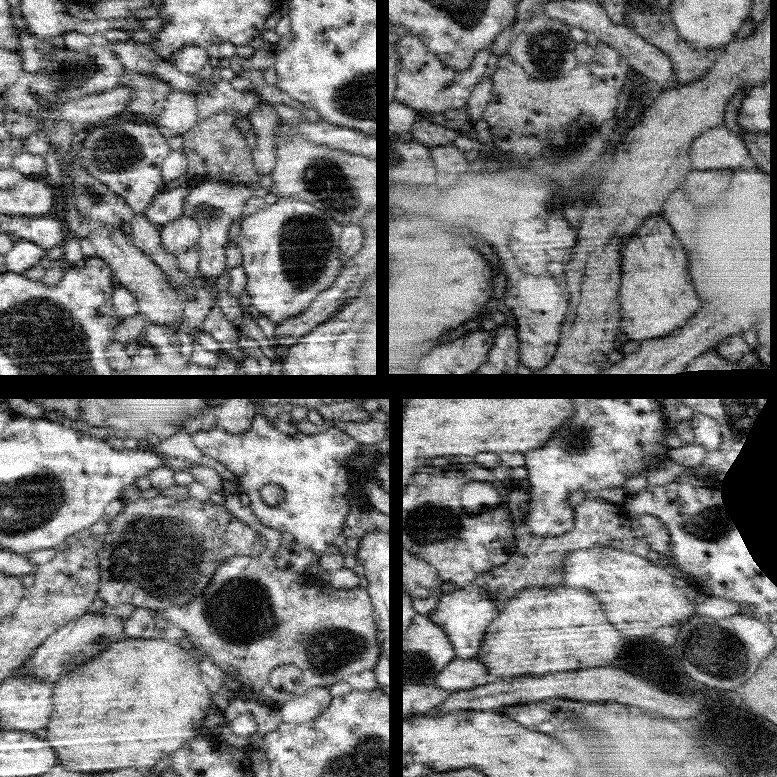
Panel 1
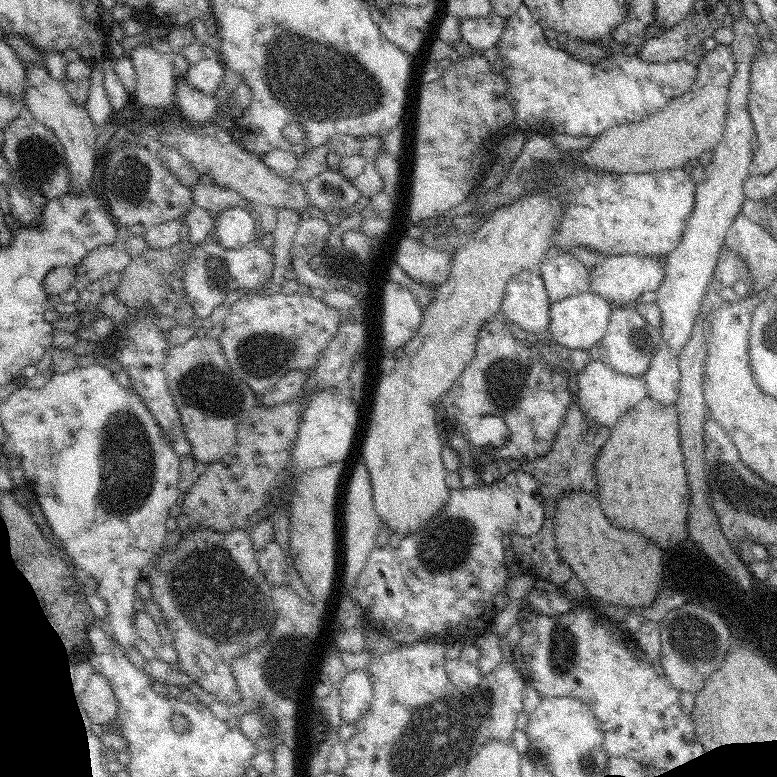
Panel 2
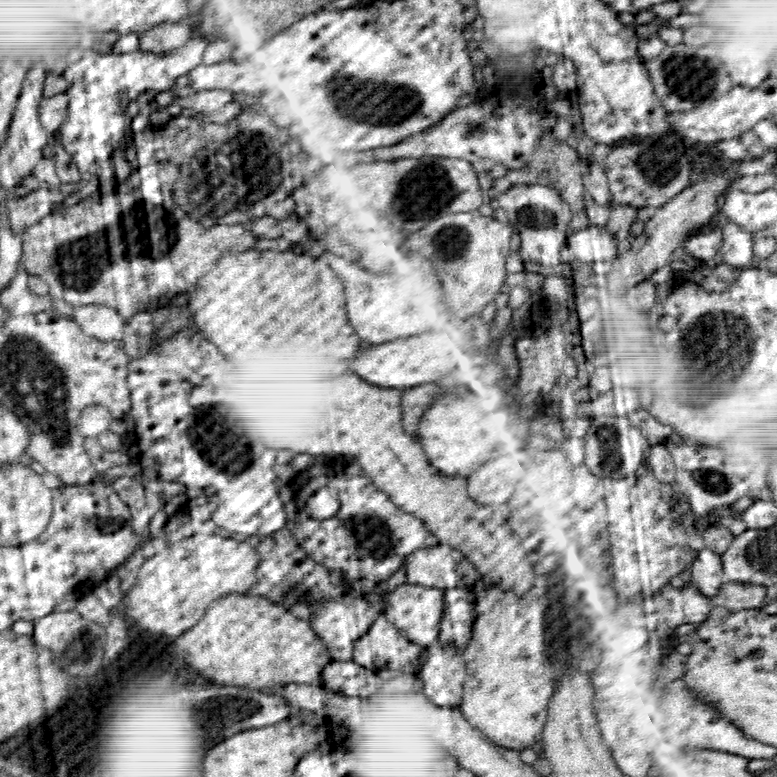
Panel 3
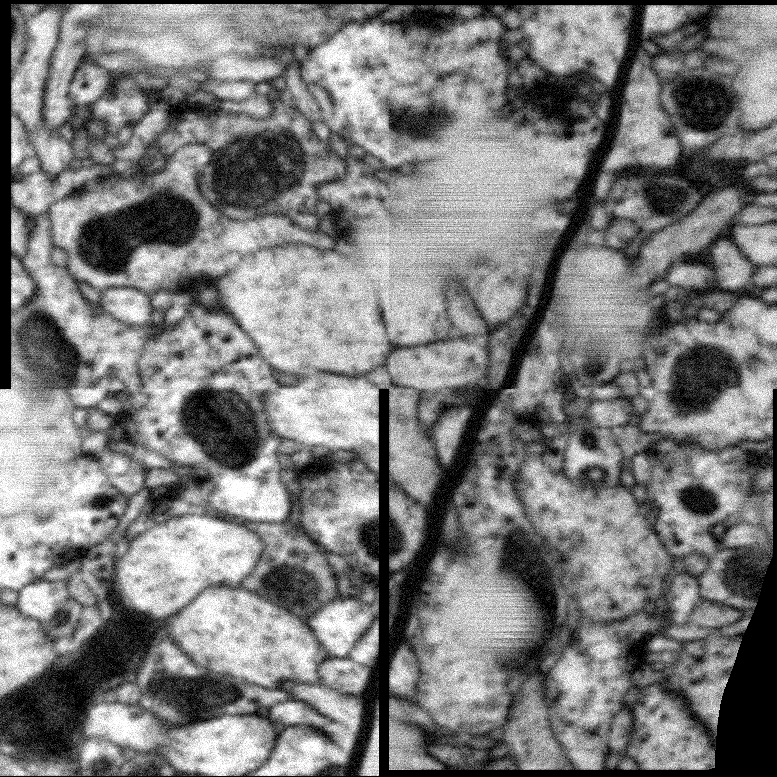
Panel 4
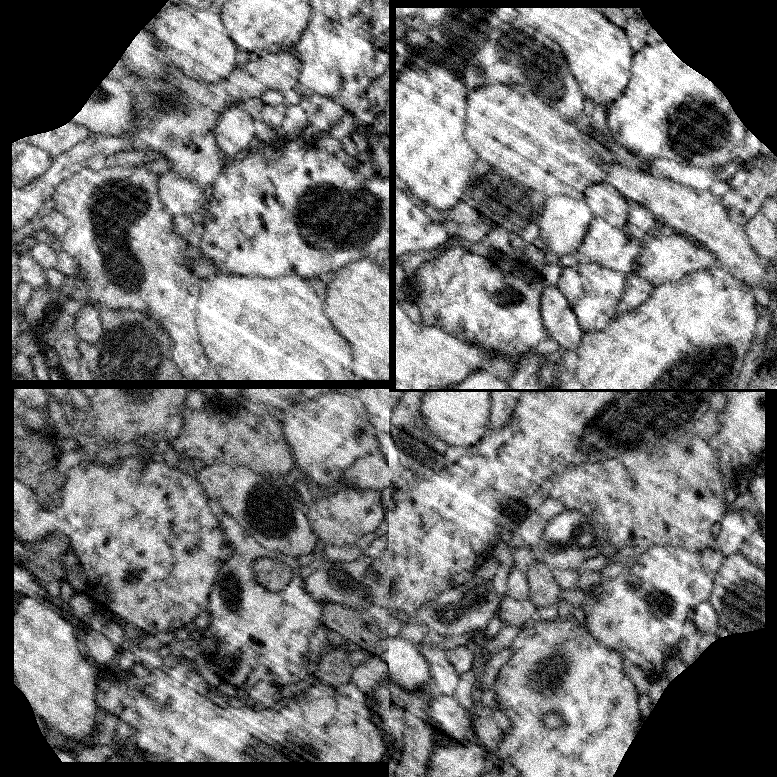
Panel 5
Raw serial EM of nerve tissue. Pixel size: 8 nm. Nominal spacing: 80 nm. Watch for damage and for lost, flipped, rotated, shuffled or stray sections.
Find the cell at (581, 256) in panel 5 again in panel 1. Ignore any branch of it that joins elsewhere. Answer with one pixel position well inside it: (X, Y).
(423, 650)

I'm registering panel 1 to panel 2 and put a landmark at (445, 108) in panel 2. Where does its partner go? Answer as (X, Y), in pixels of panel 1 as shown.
(515, 121)

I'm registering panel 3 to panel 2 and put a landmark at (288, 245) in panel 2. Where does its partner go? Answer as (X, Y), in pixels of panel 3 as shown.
(556, 289)

